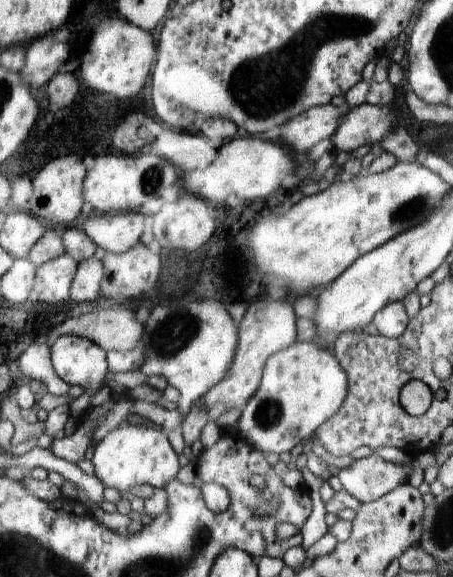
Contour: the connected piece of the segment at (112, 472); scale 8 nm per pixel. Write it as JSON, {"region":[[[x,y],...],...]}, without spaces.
{"region":[[[137,420],[112,431],[95,448],[92,458],[95,473],[107,487],[121,491],[129,492],[132,487],[141,487],[141,485],[152,485],[154,488],[164,489],[170,481],[176,479],[181,469],[167,435],[147,421]]]}

